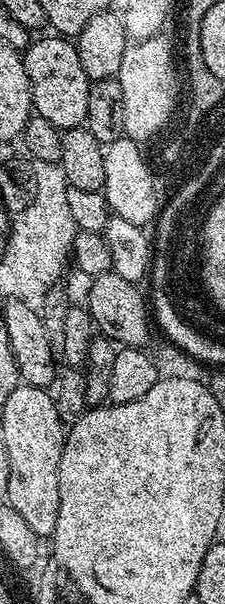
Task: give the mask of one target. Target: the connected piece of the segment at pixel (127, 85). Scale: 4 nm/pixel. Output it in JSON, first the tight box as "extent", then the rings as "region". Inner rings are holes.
{"extent":[117,35,180,139],"region":[[[165,35],[150,36],[146,40],[127,43],[124,58],[120,62],[117,80],[120,90],[124,90],[124,133],[131,139],[144,137],[154,132],[160,124],[168,121],[170,109],[179,103],[180,82],[178,72],[174,69],[174,48],[165,40]]]}

